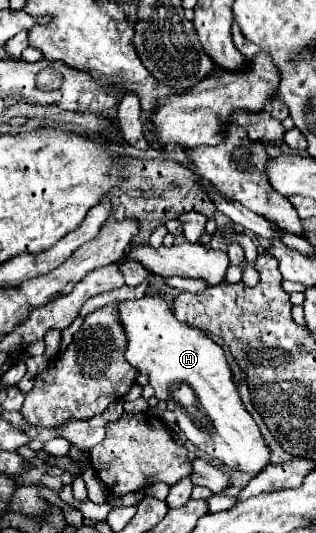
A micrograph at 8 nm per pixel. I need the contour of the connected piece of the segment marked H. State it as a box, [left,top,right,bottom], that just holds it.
[116,293,270,473]

